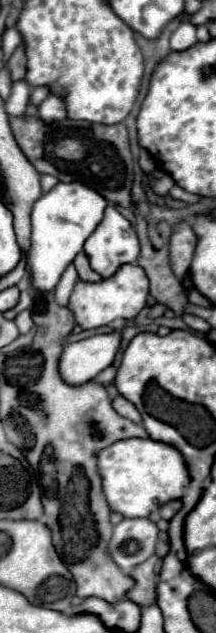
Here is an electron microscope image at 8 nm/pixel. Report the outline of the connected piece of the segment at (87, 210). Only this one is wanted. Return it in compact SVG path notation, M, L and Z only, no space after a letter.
M76 181L58 183L52 191L44 193L34 203L32 249L28 249L28 273L32 279L32 287L36 291L48 293L58 285L64 269L76 259L76 255L84 247L84 241L98 227L106 205L108 205L108 201L100 193L96 193L90 187L84 187L82 183L76 183Z

